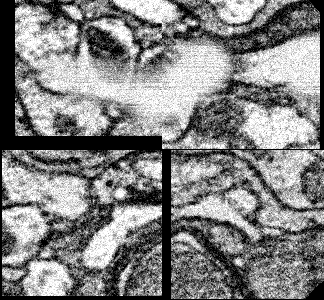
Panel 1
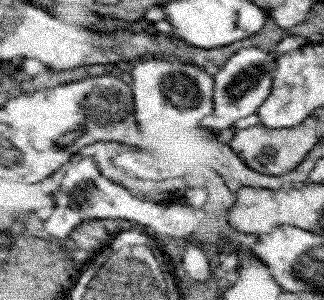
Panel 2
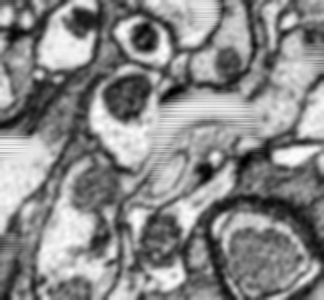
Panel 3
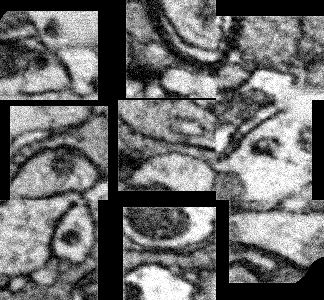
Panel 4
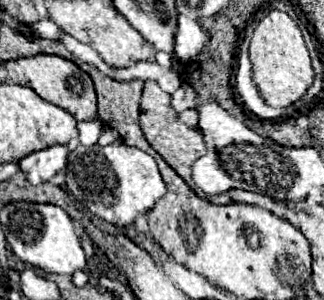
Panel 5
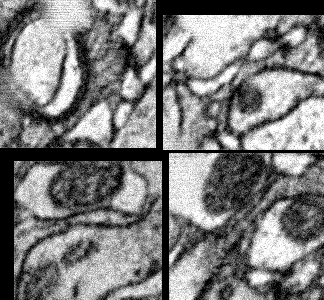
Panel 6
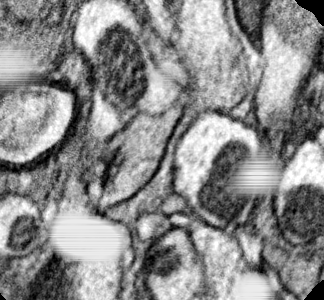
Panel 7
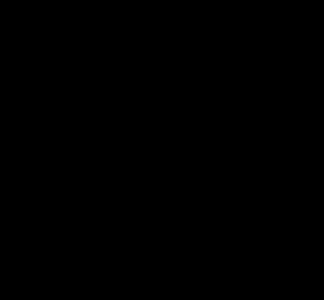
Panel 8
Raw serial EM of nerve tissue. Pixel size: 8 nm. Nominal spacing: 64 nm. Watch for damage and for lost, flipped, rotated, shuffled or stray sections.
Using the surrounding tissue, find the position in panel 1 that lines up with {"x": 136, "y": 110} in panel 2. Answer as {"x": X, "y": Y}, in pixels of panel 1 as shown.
{"x": 192, "y": 118}

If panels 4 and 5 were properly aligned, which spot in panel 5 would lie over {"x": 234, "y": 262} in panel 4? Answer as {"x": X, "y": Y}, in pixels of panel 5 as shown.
{"x": 116, "y": 289}

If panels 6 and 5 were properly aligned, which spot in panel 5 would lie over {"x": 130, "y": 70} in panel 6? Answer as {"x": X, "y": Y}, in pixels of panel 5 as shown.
{"x": 186, "y": 81}

